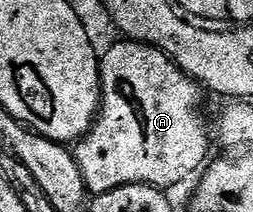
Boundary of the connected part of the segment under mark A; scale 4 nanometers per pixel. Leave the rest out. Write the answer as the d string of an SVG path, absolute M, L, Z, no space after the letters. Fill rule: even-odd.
M118 39L118 42L107 53L103 52L101 54L98 70L100 71L100 83L102 84L102 104L98 106L98 115L94 119L93 127L76 142L72 149L76 163L80 167L80 175L91 194L107 193L116 187L124 187L125 185L154 185L157 189L170 191L173 185L188 180L190 176L193 178L207 164L208 158L211 156L209 153L210 141L212 145L212 129L211 126L210 129L206 126L206 117L202 114L204 90L197 81L192 80L185 73L181 65L177 65L164 51L146 45L143 41Z

